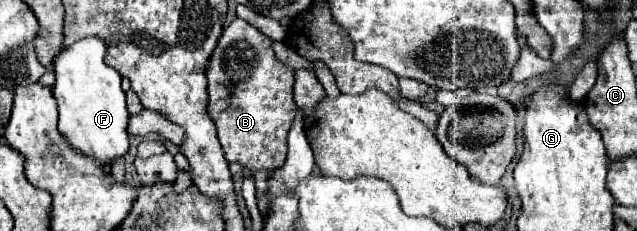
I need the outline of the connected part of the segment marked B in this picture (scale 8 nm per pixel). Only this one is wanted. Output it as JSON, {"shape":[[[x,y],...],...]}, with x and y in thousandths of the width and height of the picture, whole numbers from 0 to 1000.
{"shape":[[[367,82],[333,221],[323,325],[323,481],[342,558],[355,697],[370,697],[396,749],[443,723],[449,688],[449,593],[468,463],[458,429],[462,299],[430,238],[427,177],[386,91]]]}

